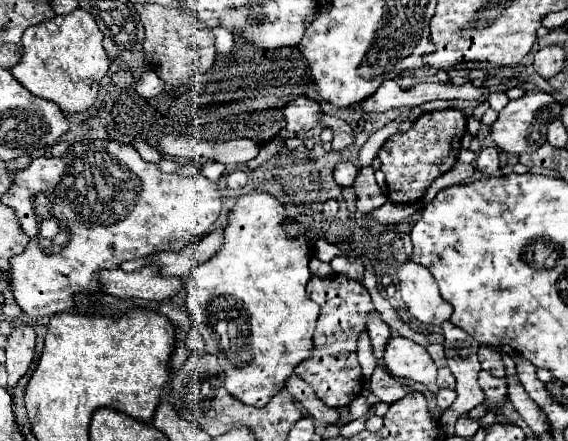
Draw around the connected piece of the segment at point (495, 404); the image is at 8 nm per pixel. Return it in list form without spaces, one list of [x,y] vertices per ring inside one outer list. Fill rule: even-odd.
[[[481,370],[479,372],[479,386],[485,392],[485,400],[475,410],[469,410],[467,412],[467,416],[471,420],[483,418],[487,410],[499,412],[505,406],[505,402],[509,400],[509,394],[507,394],[507,378],[501,378],[499,380],[499,378],[493,378],[491,374],[487,374],[485,370]]]

